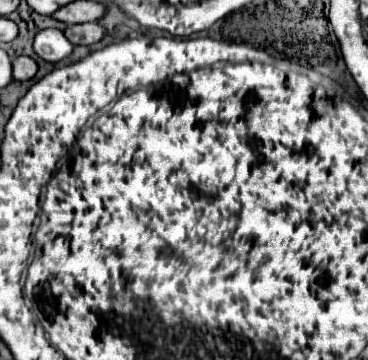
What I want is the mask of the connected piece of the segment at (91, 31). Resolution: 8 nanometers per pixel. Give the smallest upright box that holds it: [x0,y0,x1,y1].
[65,21,107,45]

